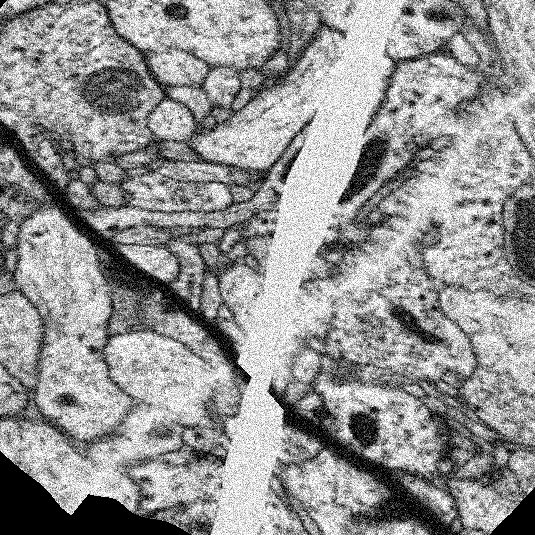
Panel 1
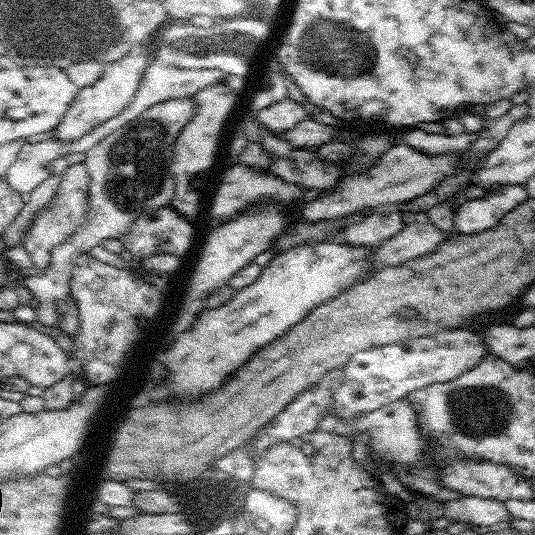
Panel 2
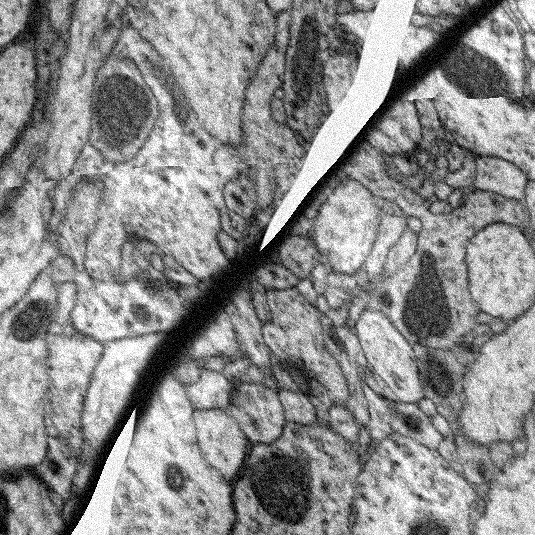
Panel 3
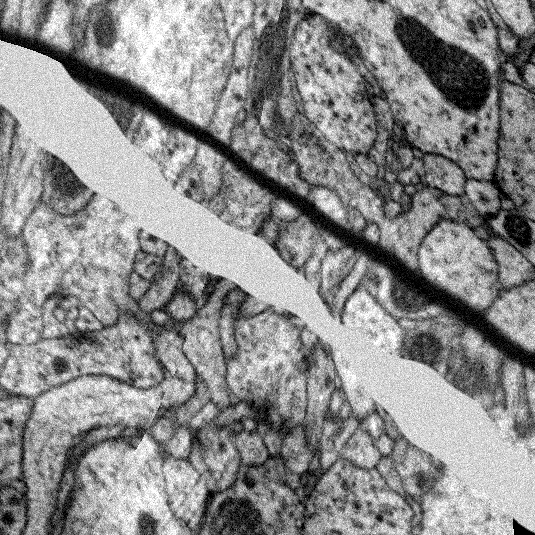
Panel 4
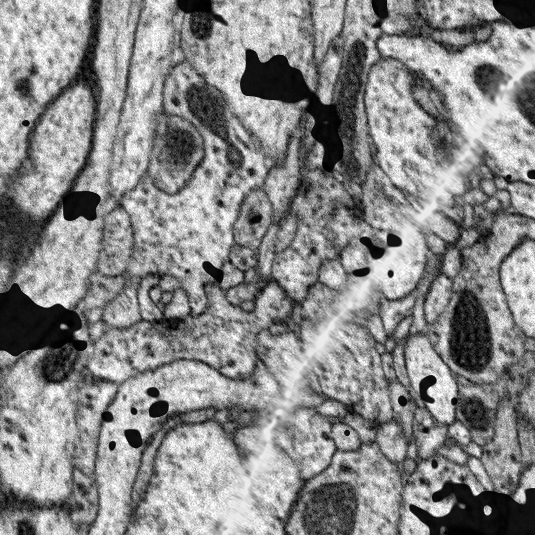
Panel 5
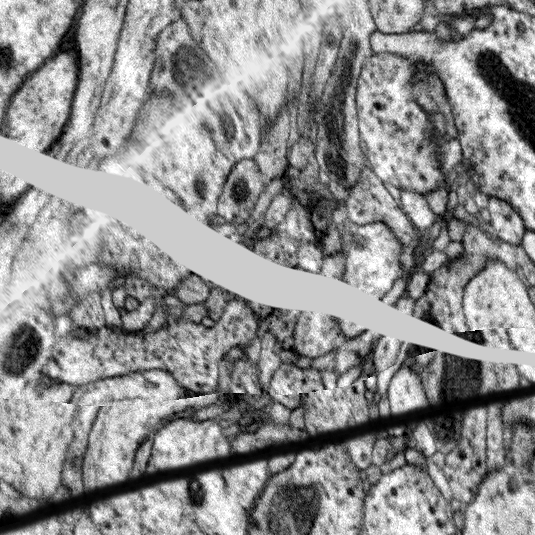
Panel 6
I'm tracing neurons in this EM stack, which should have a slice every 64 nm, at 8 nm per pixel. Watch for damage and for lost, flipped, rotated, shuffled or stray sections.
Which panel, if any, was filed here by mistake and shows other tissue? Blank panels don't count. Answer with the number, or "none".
2

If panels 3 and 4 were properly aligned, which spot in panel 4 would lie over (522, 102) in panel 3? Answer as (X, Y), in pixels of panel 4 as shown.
(459, 100)

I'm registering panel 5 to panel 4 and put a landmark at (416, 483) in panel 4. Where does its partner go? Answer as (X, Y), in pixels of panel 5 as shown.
(501, 487)

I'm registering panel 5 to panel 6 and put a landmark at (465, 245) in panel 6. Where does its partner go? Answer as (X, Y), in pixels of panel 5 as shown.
(497, 224)

